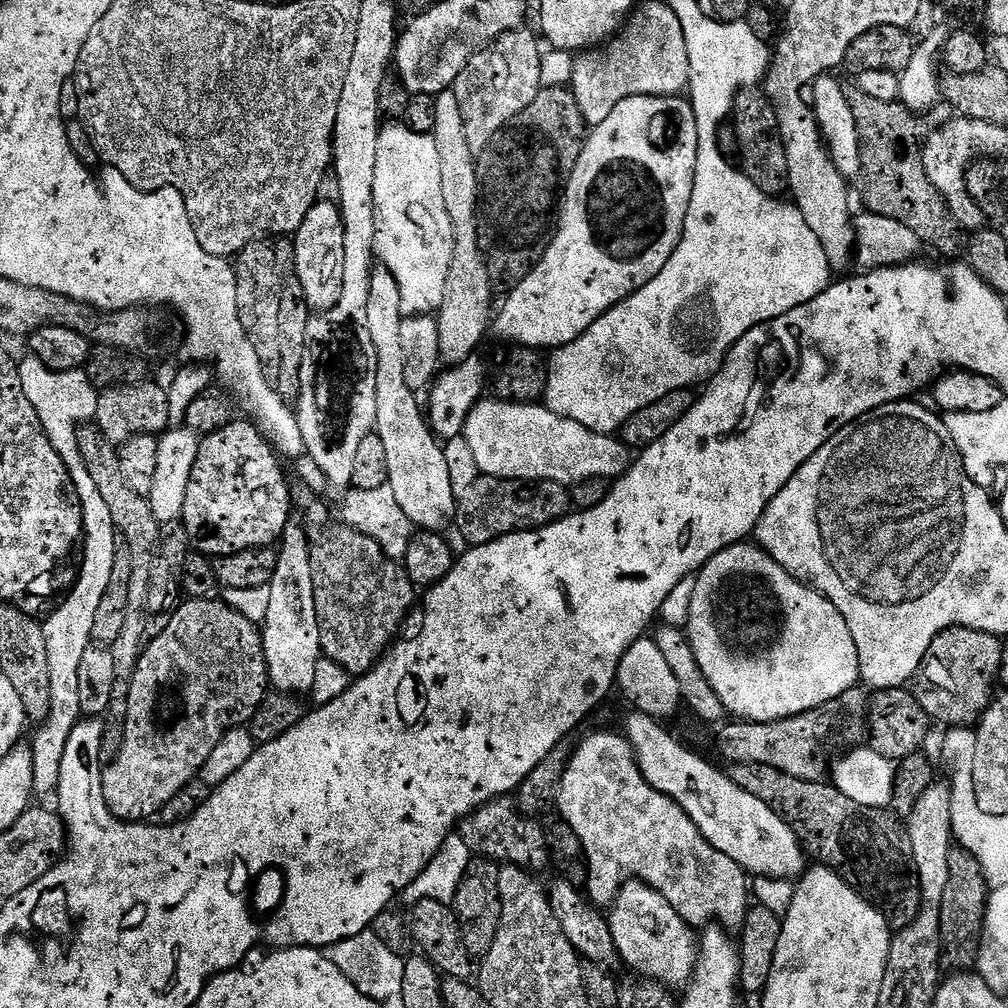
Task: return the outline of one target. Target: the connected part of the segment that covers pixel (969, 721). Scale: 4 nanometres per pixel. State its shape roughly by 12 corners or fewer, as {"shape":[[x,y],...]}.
{"shape":[[948,628],[914,677],[929,721],[975,725],[994,699],[1001,637]]}

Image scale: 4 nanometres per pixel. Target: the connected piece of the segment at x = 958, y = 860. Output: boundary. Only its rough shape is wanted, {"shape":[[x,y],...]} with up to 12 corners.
{"shape":[[950,854],[945,969],[975,965],[990,889],[976,857]]}

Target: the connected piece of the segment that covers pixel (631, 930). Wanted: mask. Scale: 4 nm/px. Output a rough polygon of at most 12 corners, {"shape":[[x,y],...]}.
{"shape":[[641,880],[608,916],[616,951],[641,977],[683,989],[698,936]]}

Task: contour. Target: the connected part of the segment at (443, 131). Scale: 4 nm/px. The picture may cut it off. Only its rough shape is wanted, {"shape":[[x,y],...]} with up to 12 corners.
{"shape":[[455,91],[436,97],[454,258],[438,309],[440,358],[459,366],[494,320],[480,251],[477,153]]}

